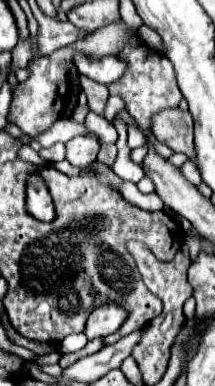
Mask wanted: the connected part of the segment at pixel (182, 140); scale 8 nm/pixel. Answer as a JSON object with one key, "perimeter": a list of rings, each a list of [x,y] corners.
{"perimeter":[[[163,109],[151,117],[151,133],[159,143],[171,147],[175,153],[185,153],[189,159],[195,157],[193,149],[193,117],[189,111]]]}

